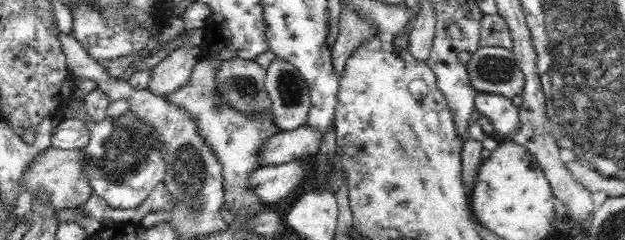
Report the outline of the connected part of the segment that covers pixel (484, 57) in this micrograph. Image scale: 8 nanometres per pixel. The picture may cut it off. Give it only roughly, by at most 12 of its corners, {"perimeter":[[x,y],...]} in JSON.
{"perimeter":[[482,46],[470,63],[477,92],[521,95],[511,48]]}

